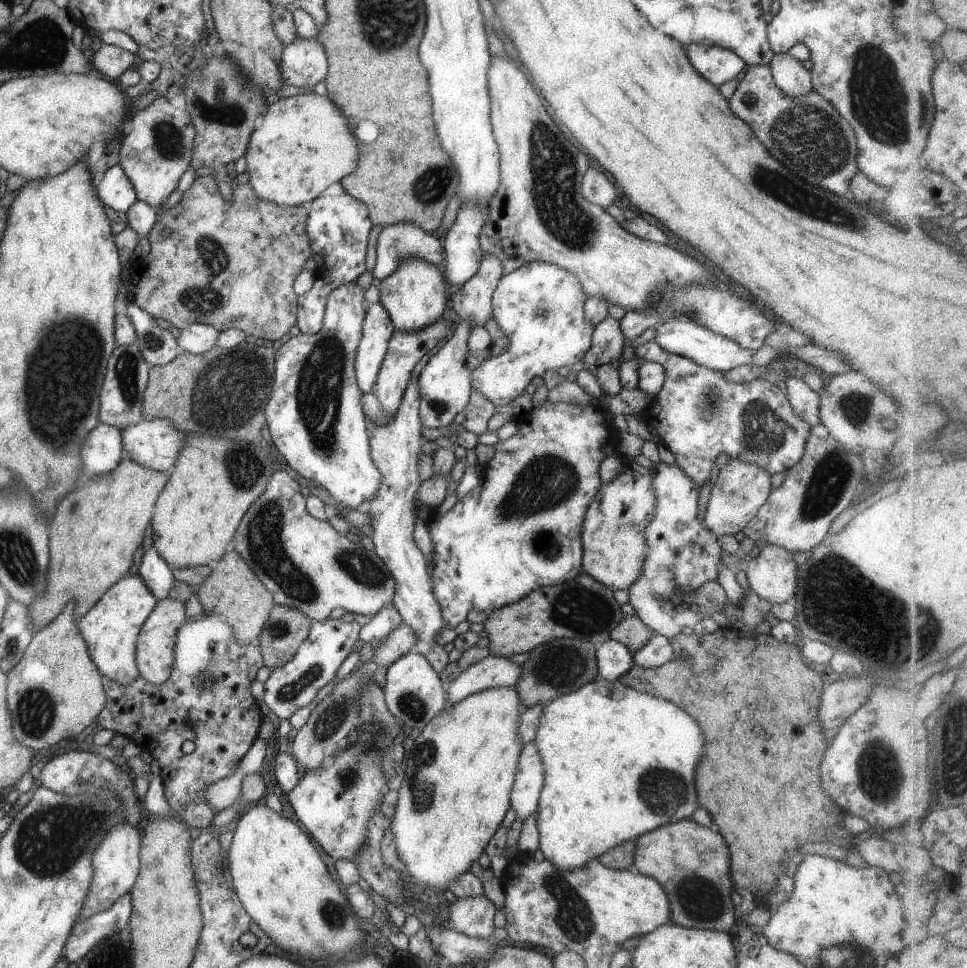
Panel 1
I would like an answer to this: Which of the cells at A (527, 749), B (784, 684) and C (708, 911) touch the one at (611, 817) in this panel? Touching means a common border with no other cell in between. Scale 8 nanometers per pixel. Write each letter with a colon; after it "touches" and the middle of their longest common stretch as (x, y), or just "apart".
A: touches (541, 771)
B: touches (680, 709)
C: touches (660, 825)

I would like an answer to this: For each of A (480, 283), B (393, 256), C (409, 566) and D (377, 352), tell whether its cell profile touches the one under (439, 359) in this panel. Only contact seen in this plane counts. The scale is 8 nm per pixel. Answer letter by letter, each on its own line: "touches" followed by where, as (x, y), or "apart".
A: touches (467, 321)
B: apart
C: touches (418, 394)
D: apart

